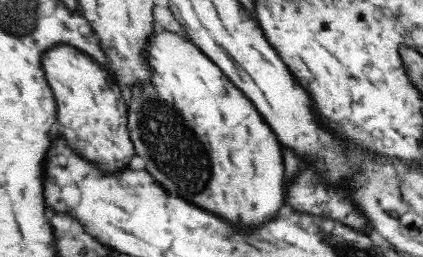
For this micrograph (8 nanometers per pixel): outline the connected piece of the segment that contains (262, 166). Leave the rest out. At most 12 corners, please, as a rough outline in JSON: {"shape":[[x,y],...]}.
{"shape":[[157,26],[127,94],[145,169],[240,228],[287,203],[283,145]]}

